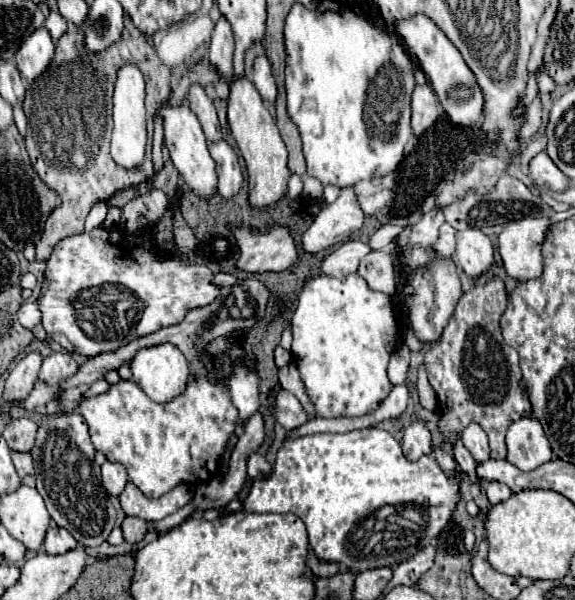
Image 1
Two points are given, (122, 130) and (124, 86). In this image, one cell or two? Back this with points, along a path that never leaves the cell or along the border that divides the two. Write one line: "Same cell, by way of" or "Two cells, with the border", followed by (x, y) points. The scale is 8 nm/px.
Same cell, by way of (126, 109)

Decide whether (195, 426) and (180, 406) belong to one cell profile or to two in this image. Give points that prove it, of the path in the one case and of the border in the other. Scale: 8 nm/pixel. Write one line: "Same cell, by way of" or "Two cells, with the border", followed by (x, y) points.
Same cell, by way of (186, 417)

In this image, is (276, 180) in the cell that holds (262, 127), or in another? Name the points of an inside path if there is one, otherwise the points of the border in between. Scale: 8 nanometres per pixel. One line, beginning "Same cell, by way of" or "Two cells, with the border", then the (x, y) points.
Same cell, by way of (271, 182)

